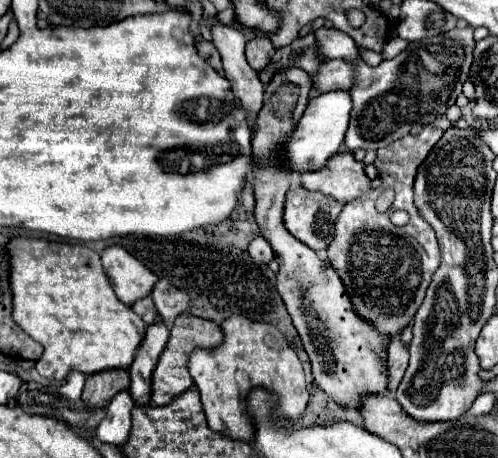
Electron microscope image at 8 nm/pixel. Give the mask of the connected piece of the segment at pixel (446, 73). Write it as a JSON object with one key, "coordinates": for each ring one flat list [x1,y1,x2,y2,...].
{"coordinates":[[466,26,466,28,454,28,450,32,444,32,440,36,434,36,434,38,426,38,426,40,418,40,418,42,410,42,404,52,400,52,396,58,392,60,384,60,380,66,372,68,368,66,360,54,358,54,358,48,344,32,340,30,326,30,326,28,320,28,316,30,316,52,318,52,318,58,320,60,350,60,354,64,354,84,352,84,352,102,354,102,354,108,352,108,352,116,350,116,350,124,348,124,348,130,346,130,346,136,344,136,344,144,348,146,348,150,356,150,356,148,362,148,362,150,378,150,378,148,384,148,388,144,392,144,394,140,406,136,410,132,410,126,412,124,430,124,434,122,440,114,446,114,444,108,450,108,454,102,456,102,456,96,462,92,462,84,466,82,468,78,468,72,470,72,470,66,472,66,472,50,474,50,474,38,472,38,472,28]]}

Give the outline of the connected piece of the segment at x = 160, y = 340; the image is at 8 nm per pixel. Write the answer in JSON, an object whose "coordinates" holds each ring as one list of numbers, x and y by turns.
{"coordinates":[[162,322,148,326,146,338,136,354,134,364,130,366,130,396,134,398,136,406,150,404,150,390,152,390,152,372,156,362,168,342,168,328]]}

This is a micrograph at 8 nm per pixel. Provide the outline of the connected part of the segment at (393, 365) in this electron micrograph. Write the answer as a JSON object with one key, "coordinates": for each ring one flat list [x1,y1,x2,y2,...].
{"coordinates":[[394,336,388,344,388,358,386,358,386,364,388,364,388,388,386,388,386,394,394,394,404,372,406,372,406,366,408,366,408,350,402,346,400,338]]}

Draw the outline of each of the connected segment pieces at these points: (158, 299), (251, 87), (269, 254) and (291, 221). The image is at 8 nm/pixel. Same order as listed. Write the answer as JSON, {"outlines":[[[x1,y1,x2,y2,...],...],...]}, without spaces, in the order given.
{"outlines":[[[160,280,154,290,152,290,152,300,160,312,160,316,164,318,164,324,170,328,172,322,176,320,176,316,186,314,190,310,190,298,186,296,186,292,174,288,170,284,170,280]],[[214,22,212,26,212,36,214,36,214,46,222,56,224,76,230,80,232,92,242,102,250,130,254,132,254,124,262,108,264,86,258,78,258,72,252,70,250,64,246,62,246,56,244,56,246,38,240,28,224,26,218,22]],[[258,236,258,238,254,238,254,240,250,242,248,252,250,252,250,256,252,256,256,262,264,262,264,264,268,264,270,260,274,260,272,246,270,246,262,236]],[[304,188,286,194,284,224,292,236,320,252,332,242,334,222,344,206,338,200]]]}

